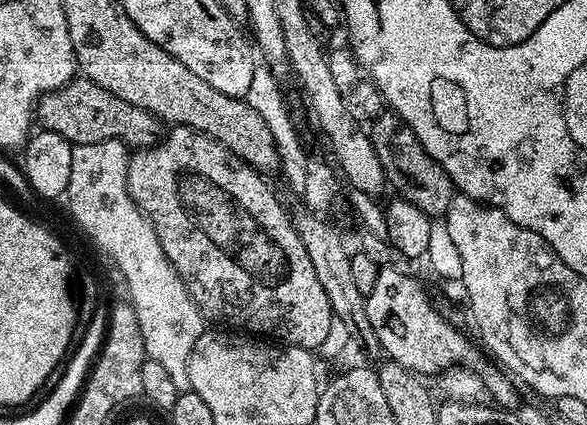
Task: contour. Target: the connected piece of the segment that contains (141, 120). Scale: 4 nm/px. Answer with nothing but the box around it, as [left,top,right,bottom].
[34,77,162,149]

